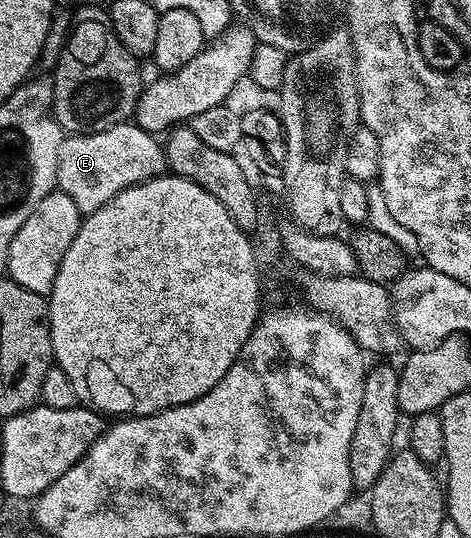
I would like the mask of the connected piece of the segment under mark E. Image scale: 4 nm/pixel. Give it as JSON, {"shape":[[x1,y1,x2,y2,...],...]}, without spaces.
{"shape":[[135,122,119,123,93,135,69,134,58,153,56,181,78,205,81,216,87,217,102,209,106,201,118,197,127,187,157,179,168,171,168,158,159,139,153,132,144,131]]}

